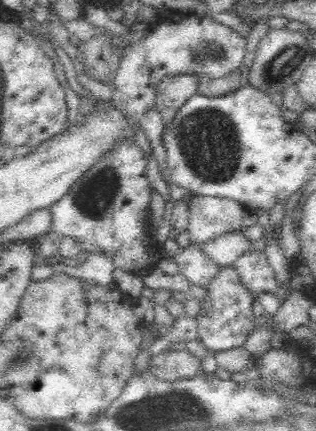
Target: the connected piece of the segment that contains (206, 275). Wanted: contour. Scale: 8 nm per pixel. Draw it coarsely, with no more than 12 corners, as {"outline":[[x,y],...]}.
{"outline":[[199,247],[175,254],[178,273],[205,288],[220,267]]}

